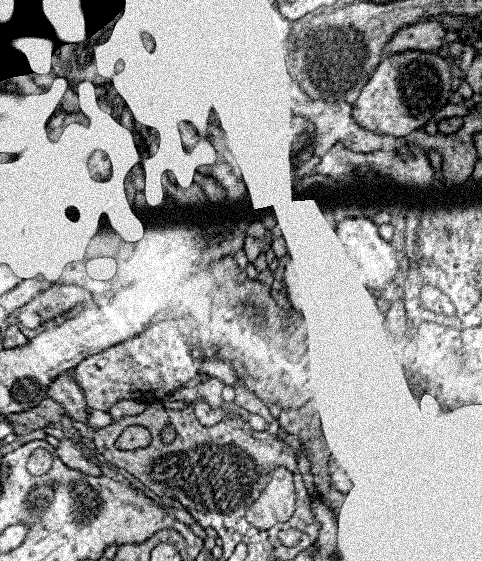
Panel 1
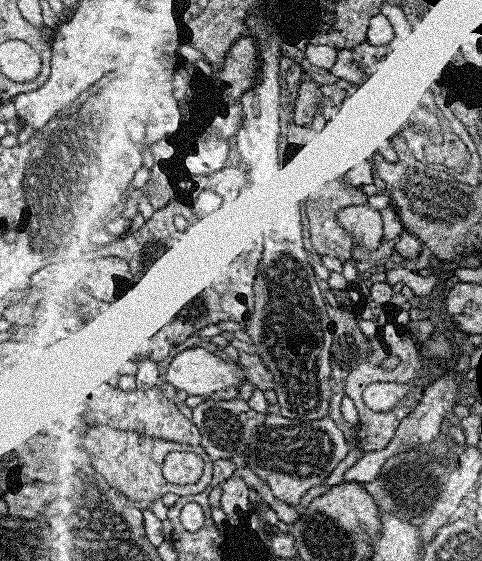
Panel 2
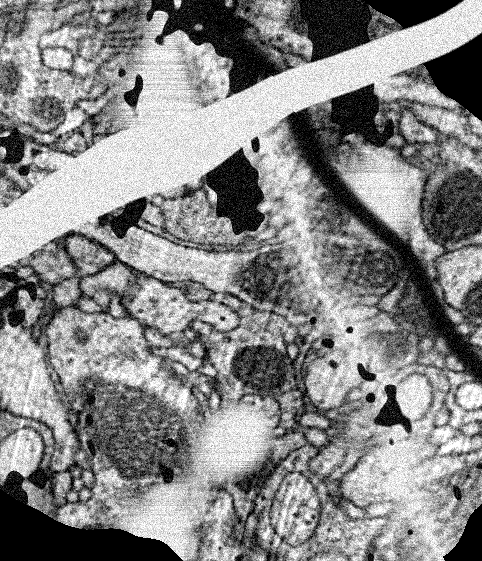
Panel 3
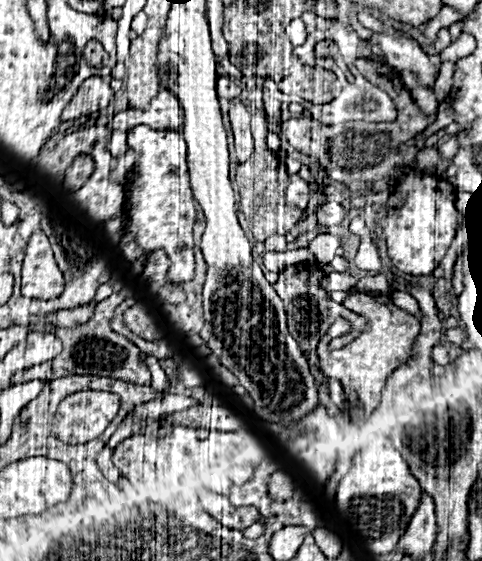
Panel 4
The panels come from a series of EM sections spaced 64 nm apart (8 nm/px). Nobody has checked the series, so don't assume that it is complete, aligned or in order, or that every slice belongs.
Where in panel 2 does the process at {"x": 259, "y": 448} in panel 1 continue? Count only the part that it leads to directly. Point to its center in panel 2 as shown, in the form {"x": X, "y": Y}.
{"x": 65, "y": 195}

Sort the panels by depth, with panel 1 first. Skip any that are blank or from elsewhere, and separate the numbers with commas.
1, 4, 3, 2

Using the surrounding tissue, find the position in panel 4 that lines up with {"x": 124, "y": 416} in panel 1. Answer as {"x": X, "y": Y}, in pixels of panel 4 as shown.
{"x": 110, "y": 161}

